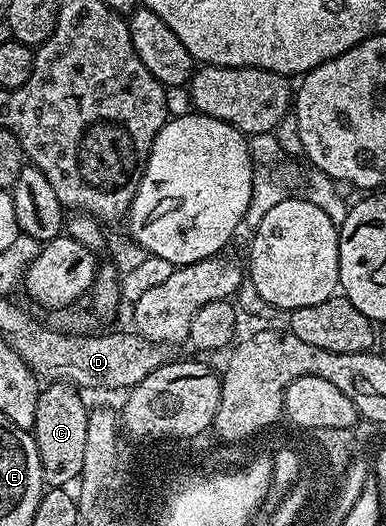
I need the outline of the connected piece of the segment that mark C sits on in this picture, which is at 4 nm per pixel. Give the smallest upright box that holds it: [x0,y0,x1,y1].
[30,381,87,487]

